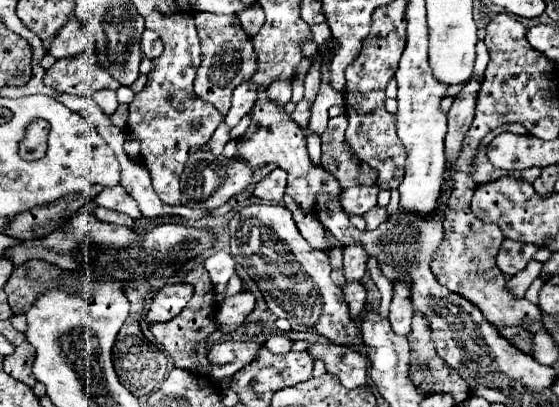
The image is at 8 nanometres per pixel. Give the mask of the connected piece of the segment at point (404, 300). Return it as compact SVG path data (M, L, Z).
M394 283L394 299L390 305L390 325L396 335L406 335L410 331L410 319L414 315L408 283Z

